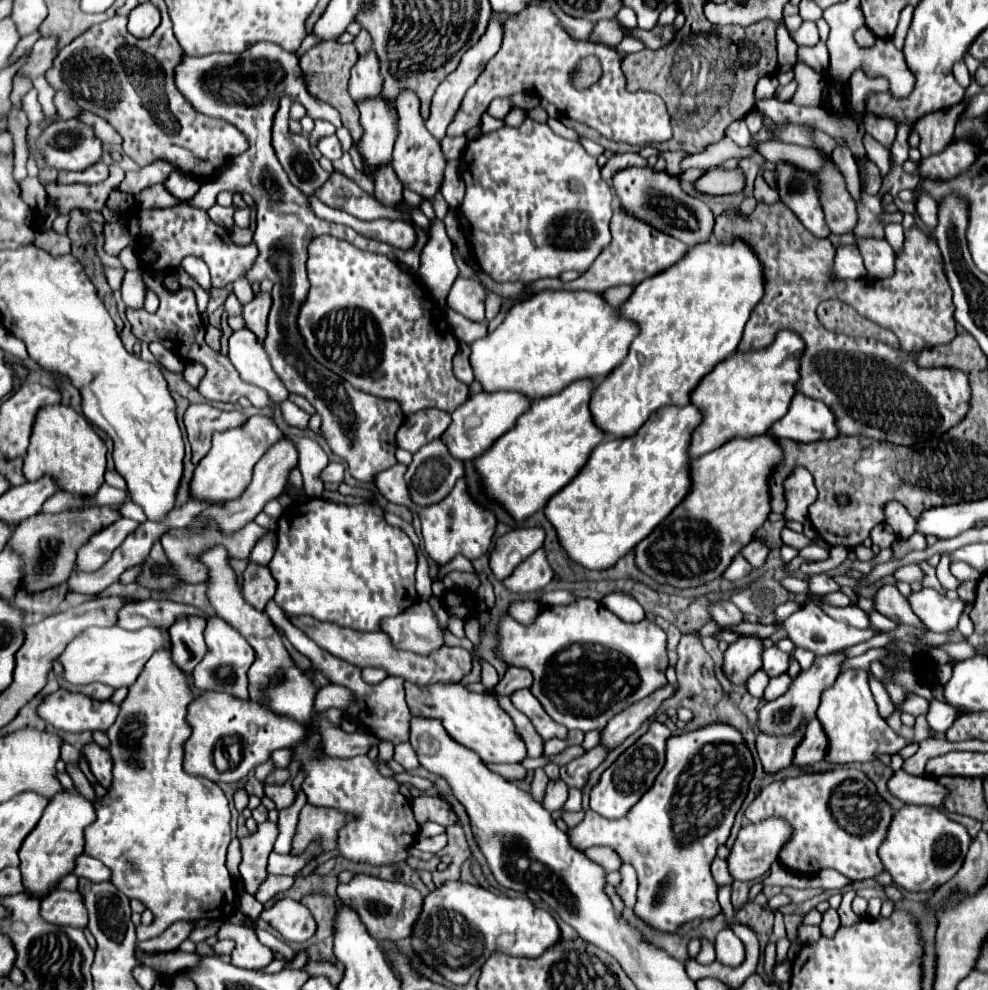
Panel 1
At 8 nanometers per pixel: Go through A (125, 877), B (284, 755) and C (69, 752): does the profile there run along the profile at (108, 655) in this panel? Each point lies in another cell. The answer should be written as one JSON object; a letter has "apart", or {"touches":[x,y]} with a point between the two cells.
{"A":{"touches":[146,662]},"B":"apart","C":"apart"}

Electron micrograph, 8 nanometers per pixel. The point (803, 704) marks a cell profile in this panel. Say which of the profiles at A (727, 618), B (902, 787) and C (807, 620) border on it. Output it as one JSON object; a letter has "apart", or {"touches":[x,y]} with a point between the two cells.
{"A":"apart","B":"apart","C":{"touches":[826,654]}}

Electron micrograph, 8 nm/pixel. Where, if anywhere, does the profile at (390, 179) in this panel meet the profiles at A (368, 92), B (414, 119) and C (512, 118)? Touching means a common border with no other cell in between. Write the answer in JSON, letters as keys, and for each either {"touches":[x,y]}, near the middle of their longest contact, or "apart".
{"A":"apart","B":{"touches":[397,176]},"C":"apart"}

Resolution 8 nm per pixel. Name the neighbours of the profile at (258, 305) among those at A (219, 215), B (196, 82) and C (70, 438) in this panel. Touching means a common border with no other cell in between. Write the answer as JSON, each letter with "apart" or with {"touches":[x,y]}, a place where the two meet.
{"A":"apart","B":{"touches":[267,317]},"C":"apart"}

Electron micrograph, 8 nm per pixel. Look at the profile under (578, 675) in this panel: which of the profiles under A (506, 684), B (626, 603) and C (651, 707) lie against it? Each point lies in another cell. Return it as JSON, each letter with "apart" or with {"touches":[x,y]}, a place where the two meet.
{"A":{"touches":[525,668]},"B":{"touches":[619,616]},"C":{"touches":[634,702]}}

